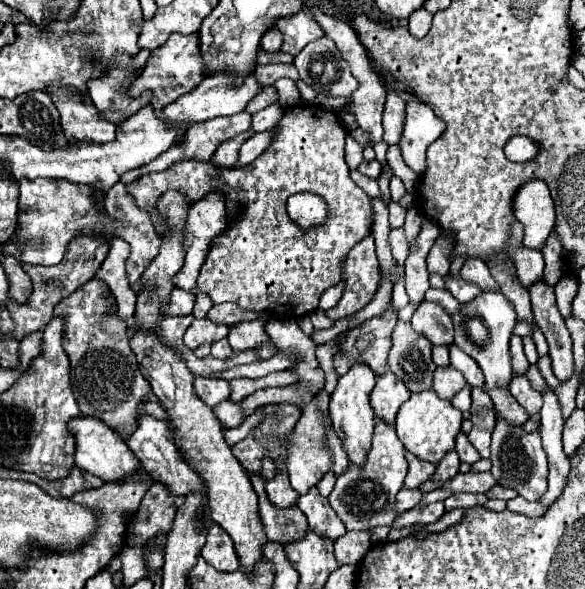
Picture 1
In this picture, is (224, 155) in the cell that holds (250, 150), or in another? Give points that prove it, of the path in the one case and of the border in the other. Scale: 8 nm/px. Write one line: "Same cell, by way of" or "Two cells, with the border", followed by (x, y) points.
Two cells, with the border (238, 165), (241, 146), (247, 140), (249, 140), (249, 138), (252, 138), (255, 134)

